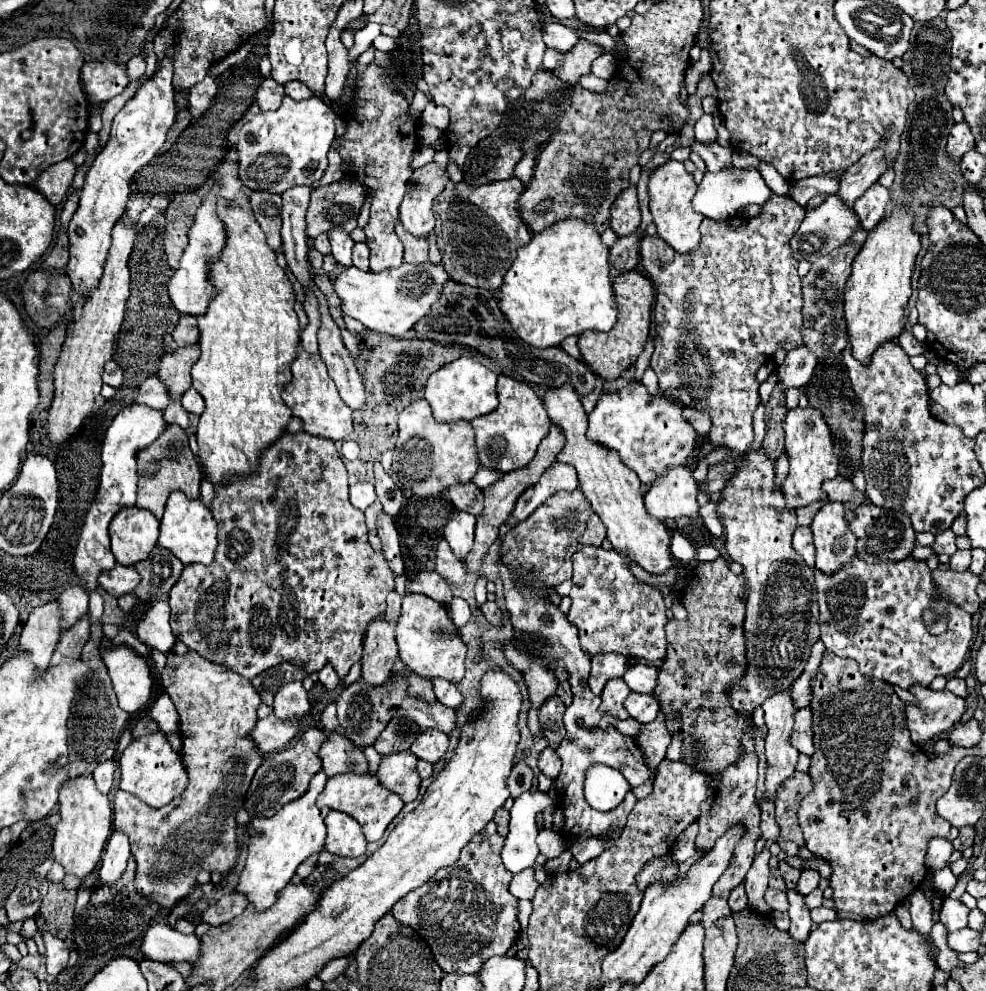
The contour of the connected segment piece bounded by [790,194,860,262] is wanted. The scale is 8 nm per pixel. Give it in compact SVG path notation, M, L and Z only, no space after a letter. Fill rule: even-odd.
M836 194L828 196L828 200L822 202L820 206L806 208L806 218L804 218L802 226L796 230L794 238L790 240L792 258L814 262L820 256L830 254L834 248L842 246L854 234L858 224L860 224L860 220L856 218L854 210L844 210L844 206L840 206L840 198L836 198ZM810 234L814 234L822 240L822 248L812 254L802 250L802 240L806 240Z

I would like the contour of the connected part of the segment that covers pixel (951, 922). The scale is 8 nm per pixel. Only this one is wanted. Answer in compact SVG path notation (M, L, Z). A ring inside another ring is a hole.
M944 898L944 902L942 902L942 910L940 910L940 922L946 926L948 932L966 928L968 912L970 912L970 910L968 910L960 900Z

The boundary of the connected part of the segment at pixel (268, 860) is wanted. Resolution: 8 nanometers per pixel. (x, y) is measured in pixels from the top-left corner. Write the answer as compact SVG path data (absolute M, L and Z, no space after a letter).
M320 770L312 778L312 786L308 788L308 792L302 798L286 804L272 818L252 820L252 828L256 834L250 838L248 860L238 878L234 892L244 894L248 904L252 904L256 908L256 912L268 910L278 900L280 890L286 888L286 884L292 880L300 862L304 862L310 854L316 854L324 848L324 834L326 834L324 818L328 814L328 808L318 808L316 800L320 796L320 792L324 790L326 778L328 776Z

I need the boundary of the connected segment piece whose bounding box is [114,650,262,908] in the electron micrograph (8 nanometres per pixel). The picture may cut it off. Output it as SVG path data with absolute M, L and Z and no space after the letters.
M188 650L186 654L166 652L166 668L160 676L164 690L170 694L178 716L180 716L180 734L182 734L182 762L190 776L188 790L172 800L168 806L158 810L148 808L136 796L118 790L114 798L114 828L128 834L130 850L138 862L136 870L136 888L152 902L158 902L162 908L172 908L196 886L196 874L200 870L228 874L236 866L238 844L236 844L236 812L244 804L244 794L250 786L250 780L260 766L260 752L246 738L246 734L256 726L256 710L260 706L260 696L252 690L250 680L216 666L196 652Z

